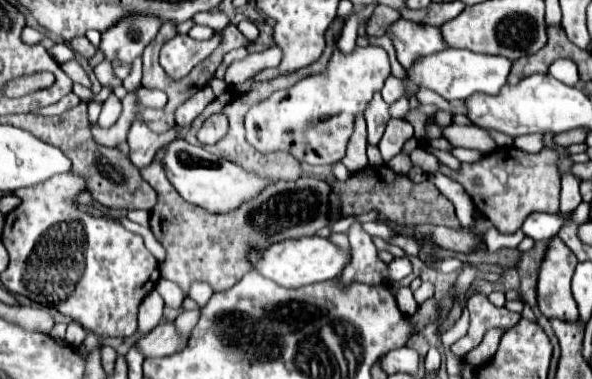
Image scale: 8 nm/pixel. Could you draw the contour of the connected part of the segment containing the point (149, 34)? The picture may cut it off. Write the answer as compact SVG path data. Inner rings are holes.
M127 16L101 36L101 50L105 52L105 64L111 66L111 60L131 60L143 54L143 48L157 36L161 20L155 16Z

